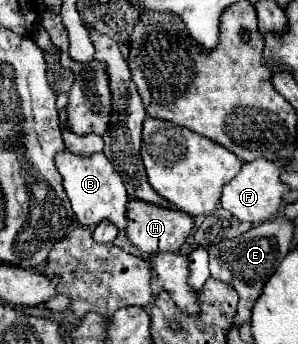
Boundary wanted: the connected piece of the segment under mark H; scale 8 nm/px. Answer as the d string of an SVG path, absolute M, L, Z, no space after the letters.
M132 199L128 203L128 211L126 211L126 217L128 217L128 227L126 227L126 235L128 239L144 253L150 253L150 255L156 255L160 251L178 251L188 233L192 231L194 227L194 219L186 213L180 213L180 211L174 211L174 209L168 209L168 207L160 207L160 205L152 205L152 203L144 203L140 199Z

